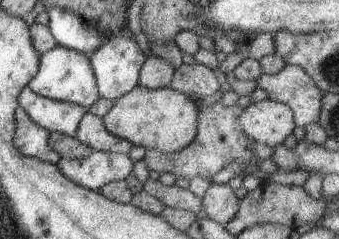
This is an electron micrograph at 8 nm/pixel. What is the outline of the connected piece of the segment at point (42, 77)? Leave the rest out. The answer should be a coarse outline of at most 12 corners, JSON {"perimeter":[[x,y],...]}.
{"perimeter":[[55,45],[26,85],[86,110],[99,98],[88,57]]}

